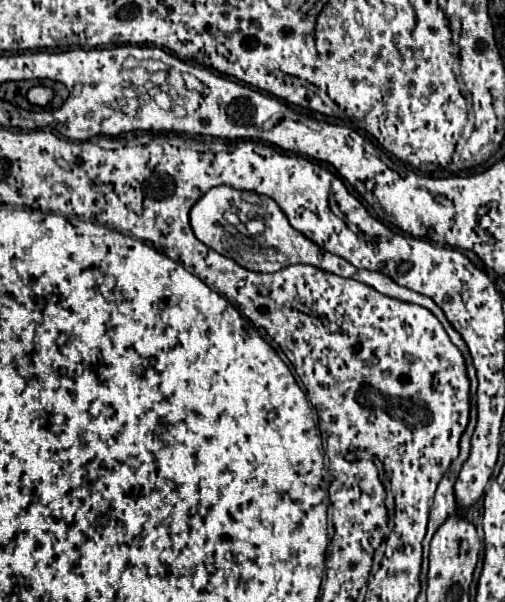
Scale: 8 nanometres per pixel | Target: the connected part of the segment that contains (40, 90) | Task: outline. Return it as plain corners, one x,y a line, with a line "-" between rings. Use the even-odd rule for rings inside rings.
36,85
32,89
28,89
26,93
26,99
30,105
40,105
40,107
46,107
54,101
54,91
50,87
44,87
44,85

